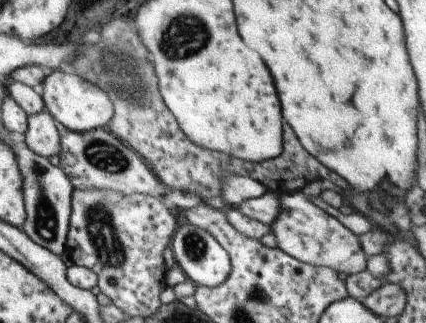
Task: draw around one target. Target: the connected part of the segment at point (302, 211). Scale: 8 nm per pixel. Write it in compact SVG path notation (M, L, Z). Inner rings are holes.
M301 191L278 196L278 201L280 201L280 213L274 219L274 223L269 225L269 229L274 233L278 241L276 245L280 250L298 261L313 266L329 267L348 276L366 270L367 257L360 245L359 236L346 229L336 217L316 207Z

